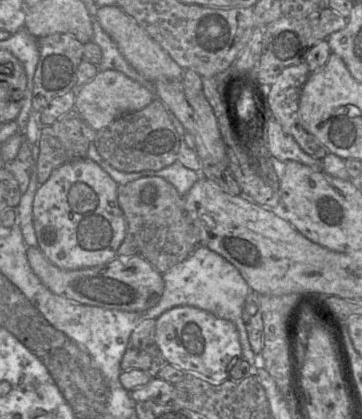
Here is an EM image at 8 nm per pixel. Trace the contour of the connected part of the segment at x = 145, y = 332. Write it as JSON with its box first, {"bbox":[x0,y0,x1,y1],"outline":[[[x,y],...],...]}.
{"bbox":[120,319,167,378],"outline":[[[141,319],[133,329],[120,366],[122,371],[138,369],[151,378],[158,378],[160,369],[167,364],[155,338],[156,320]]]}

